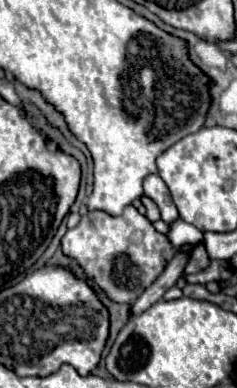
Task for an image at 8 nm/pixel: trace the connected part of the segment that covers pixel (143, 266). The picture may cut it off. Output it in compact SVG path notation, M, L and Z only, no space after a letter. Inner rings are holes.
M126 206L122 216L88 212L86 216L82 216L76 228L64 234L62 252L76 260L82 266L84 274L92 278L106 292L106 296L118 304L132 304L162 274L162 270L176 254L170 240L164 234L156 232L152 222L134 206ZM118 256L126 256L132 262L132 268L114 268L114 260Z

